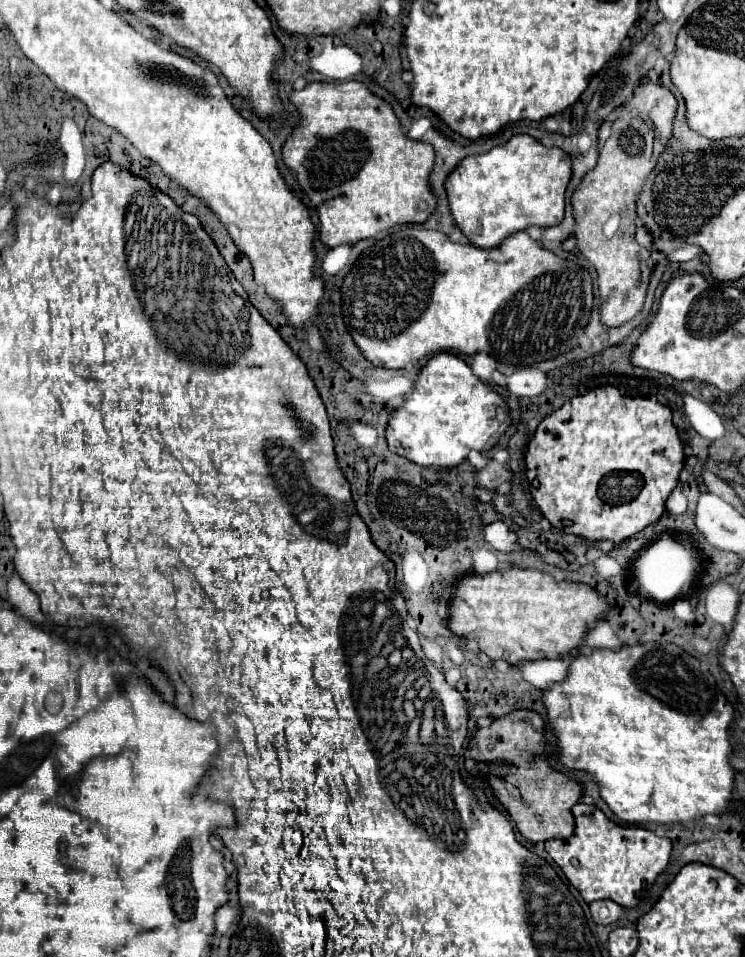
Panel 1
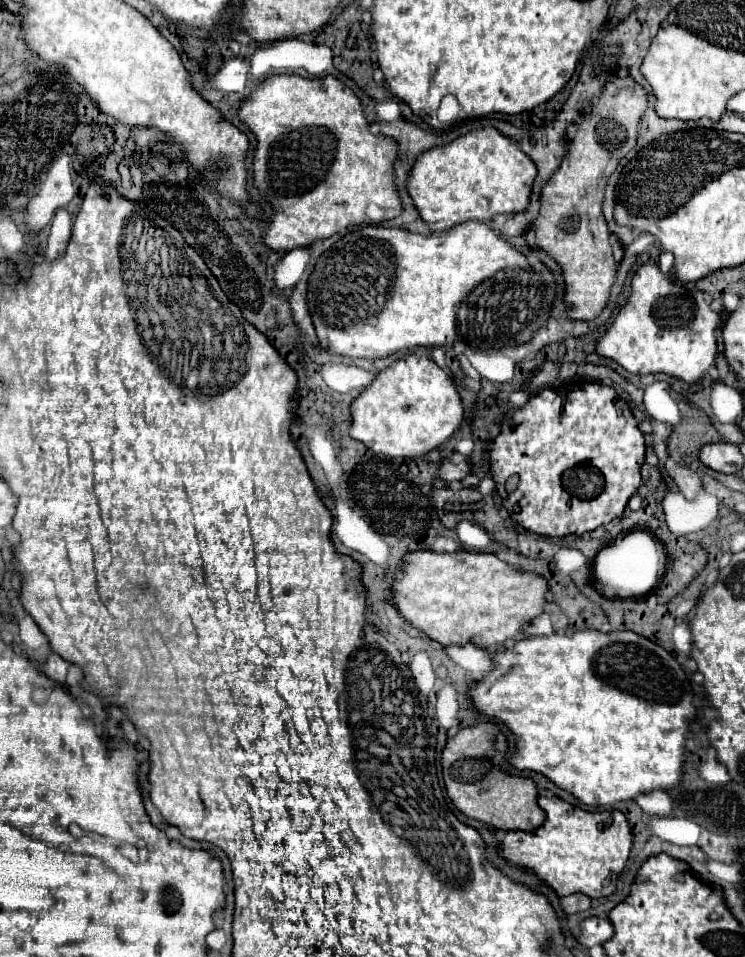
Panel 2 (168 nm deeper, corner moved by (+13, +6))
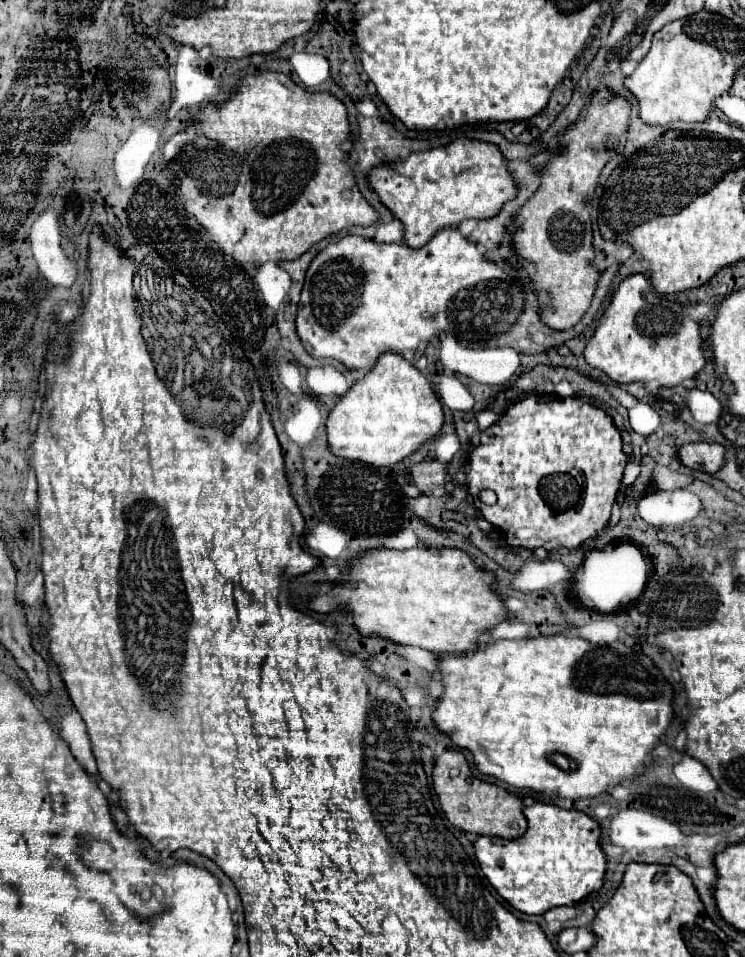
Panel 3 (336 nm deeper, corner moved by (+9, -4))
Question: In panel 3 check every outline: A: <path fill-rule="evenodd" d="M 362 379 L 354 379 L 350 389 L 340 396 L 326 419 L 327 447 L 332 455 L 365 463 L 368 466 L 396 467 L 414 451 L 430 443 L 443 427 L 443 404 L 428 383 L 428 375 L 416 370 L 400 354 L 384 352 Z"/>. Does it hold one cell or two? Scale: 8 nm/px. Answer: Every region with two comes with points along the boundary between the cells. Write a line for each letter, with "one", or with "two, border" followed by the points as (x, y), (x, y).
A: one

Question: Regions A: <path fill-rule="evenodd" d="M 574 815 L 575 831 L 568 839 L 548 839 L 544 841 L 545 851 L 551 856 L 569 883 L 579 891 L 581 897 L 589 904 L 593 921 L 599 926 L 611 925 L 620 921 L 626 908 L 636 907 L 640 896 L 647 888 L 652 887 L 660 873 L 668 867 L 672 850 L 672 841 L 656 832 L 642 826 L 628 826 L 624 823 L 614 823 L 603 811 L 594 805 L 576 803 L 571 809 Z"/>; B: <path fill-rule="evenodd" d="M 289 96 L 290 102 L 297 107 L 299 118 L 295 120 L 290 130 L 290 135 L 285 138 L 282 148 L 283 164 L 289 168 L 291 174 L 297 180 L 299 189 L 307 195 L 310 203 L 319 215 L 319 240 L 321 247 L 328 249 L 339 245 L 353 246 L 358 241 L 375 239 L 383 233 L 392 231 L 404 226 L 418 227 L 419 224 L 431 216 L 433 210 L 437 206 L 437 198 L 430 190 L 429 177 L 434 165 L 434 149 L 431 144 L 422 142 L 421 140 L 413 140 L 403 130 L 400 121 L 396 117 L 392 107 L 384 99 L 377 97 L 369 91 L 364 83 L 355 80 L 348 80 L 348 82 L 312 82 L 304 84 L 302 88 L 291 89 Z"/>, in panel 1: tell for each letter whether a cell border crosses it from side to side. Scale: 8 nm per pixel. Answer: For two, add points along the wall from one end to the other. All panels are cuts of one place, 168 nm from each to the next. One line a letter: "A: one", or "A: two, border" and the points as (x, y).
A: two, border (588, 903), (593, 900), (609, 898), (617, 902), (624, 909)
B: one

